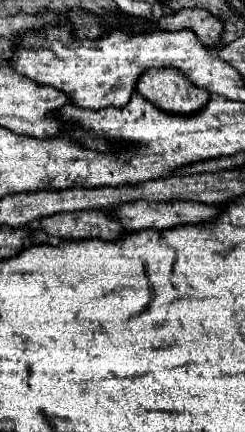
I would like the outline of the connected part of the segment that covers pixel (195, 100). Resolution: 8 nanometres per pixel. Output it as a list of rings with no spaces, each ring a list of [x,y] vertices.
[[[150,69],[140,77],[136,91],[158,109],[172,115],[194,115],[210,99],[210,93],[192,85],[176,69]]]

